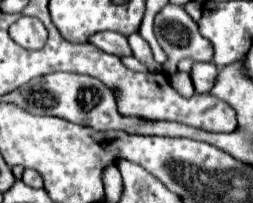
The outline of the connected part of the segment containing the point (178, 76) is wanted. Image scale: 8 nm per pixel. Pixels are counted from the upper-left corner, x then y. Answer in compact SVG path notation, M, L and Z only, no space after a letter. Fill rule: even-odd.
M176 72L172 78L170 78L170 84L172 88L184 96L184 98L192 98L194 96L194 88L192 88L192 80L188 76L188 72Z

